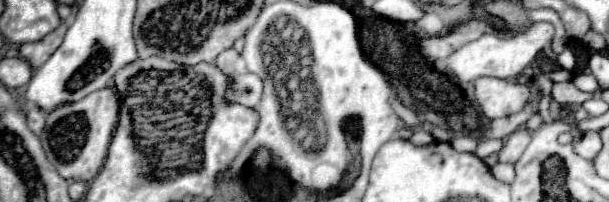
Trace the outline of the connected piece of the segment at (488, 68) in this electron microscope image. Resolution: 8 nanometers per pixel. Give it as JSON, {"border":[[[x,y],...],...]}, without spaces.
{"border":[[[535,22],[533,26],[529,26],[527,30],[521,30],[517,36],[511,36],[511,38],[499,38],[495,34],[485,34],[479,40],[469,42],[467,46],[451,54],[445,60],[445,66],[451,68],[457,74],[457,78],[463,82],[475,82],[477,78],[483,78],[483,76],[495,76],[495,78],[519,76],[537,58],[537,54],[545,46],[551,44],[553,34],[555,34],[555,28],[549,22]]]}

